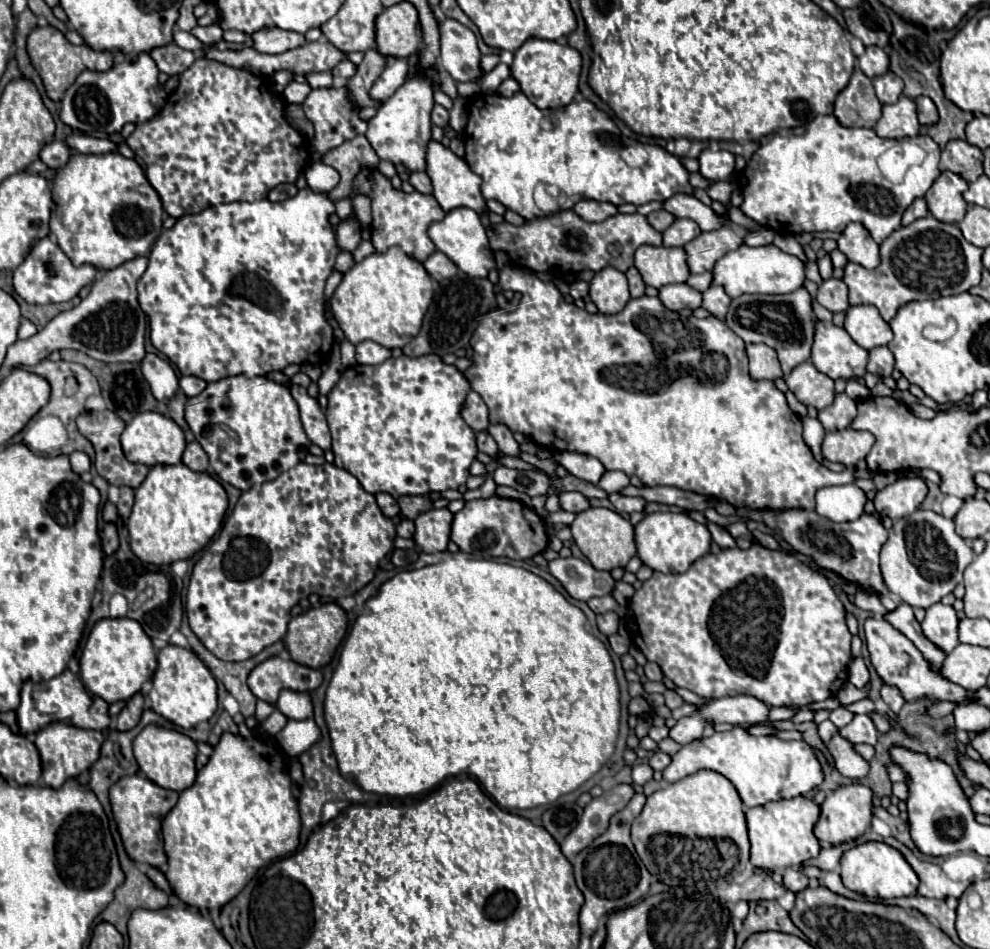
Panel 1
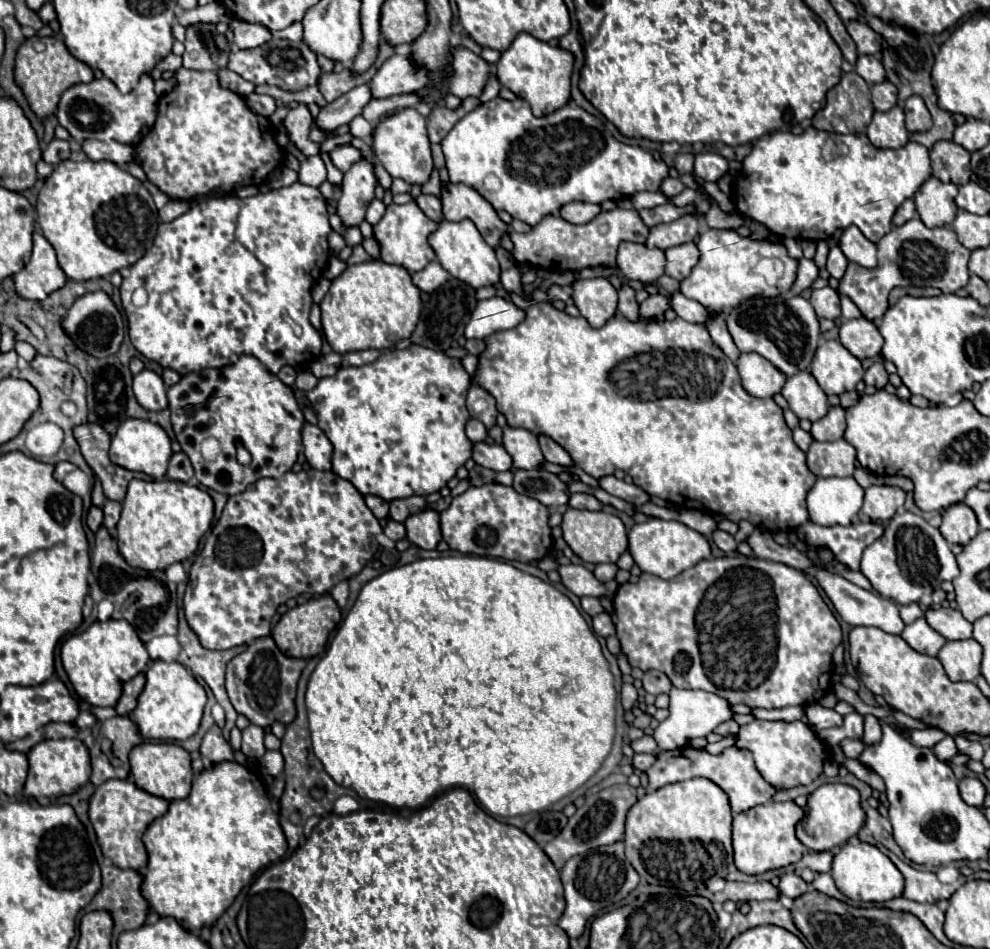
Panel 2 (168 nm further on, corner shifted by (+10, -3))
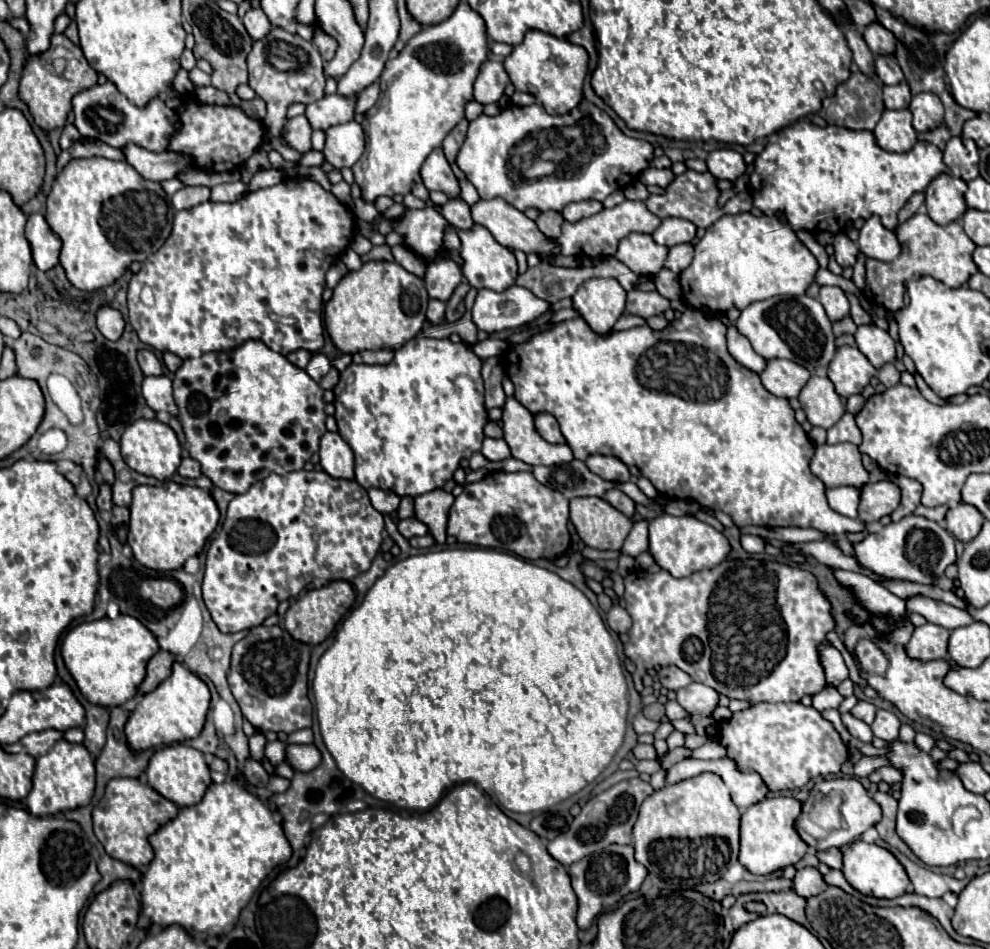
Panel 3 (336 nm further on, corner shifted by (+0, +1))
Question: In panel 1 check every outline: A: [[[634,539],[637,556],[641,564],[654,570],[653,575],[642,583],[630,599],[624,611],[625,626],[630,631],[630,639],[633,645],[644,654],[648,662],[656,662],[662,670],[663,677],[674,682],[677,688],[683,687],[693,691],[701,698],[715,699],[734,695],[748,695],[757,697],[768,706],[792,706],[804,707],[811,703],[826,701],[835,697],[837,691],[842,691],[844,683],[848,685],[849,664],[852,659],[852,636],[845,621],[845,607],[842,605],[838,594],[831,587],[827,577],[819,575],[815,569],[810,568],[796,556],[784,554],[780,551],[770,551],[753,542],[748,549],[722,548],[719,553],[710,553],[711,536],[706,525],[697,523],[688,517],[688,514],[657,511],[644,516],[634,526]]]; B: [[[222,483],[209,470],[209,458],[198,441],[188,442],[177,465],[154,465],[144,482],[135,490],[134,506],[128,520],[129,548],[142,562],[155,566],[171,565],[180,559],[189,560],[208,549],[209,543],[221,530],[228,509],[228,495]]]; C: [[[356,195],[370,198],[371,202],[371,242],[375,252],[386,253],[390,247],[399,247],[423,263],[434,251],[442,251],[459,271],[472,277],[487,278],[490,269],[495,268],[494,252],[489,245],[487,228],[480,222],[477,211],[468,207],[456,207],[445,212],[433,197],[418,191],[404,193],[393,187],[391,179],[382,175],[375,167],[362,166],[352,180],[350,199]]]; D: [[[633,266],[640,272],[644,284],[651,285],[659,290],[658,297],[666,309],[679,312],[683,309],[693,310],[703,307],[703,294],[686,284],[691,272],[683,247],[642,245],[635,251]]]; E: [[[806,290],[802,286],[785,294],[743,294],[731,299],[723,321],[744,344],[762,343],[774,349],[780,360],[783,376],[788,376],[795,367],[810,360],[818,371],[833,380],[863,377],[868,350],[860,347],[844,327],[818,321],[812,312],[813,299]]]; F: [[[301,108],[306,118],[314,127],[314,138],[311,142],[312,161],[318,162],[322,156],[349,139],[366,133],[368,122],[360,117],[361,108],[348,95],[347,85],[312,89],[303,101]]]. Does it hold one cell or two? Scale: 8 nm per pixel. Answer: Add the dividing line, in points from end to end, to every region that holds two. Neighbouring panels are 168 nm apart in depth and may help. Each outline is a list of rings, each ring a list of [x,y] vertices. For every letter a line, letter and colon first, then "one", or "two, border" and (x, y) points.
A: two, border (709, 552), (700, 556), (683, 572), (665, 573), (658, 570), (654, 571)
B: two, border (181, 462), (196, 471), (209, 471)
C: two, border (445, 212), (439, 220), (434, 220), (426, 228), (427, 236), (437, 249)
D: two, border (685, 283), (666, 284), (658, 289)
E: two, border (816, 319), (813, 325), (809, 359)
F: one

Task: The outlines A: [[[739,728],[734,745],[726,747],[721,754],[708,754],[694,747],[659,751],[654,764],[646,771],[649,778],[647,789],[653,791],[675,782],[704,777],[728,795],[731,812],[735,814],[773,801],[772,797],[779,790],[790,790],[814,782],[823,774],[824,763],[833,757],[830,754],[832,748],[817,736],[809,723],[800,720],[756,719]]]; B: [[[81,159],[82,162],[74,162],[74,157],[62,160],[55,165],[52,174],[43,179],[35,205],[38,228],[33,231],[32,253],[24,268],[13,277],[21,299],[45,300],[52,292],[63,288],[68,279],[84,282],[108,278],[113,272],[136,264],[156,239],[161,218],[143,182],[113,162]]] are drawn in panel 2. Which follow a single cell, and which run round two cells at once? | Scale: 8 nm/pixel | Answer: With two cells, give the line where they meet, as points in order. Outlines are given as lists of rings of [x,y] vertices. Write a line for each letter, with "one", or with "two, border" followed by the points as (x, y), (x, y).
A: two, border (734, 745), (745, 748), (752, 755), (755, 769), (776, 791)
B: two, border (37, 228), (53, 248), (59, 267), (69, 278)

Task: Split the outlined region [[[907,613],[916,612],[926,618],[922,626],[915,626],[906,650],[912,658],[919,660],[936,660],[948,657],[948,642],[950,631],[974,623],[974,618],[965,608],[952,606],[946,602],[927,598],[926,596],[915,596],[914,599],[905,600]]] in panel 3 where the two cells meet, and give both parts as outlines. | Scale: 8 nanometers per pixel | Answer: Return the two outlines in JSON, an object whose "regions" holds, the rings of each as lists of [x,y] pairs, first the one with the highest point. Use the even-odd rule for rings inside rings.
{"regions":[[[[915,596],[914,599],[905,600],[907,613],[916,612],[926,618],[927,622],[946,628],[956,630],[963,626],[974,623],[974,618],[965,608],[952,606],[946,602],[927,598],[926,596]]],[[[925,622],[922,626],[915,626],[911,633],[911,638],[907,644],[906,650],[912,658],[919,660],[936,660],[948,657],[948,642],[950,631],[942,626]]]]}

